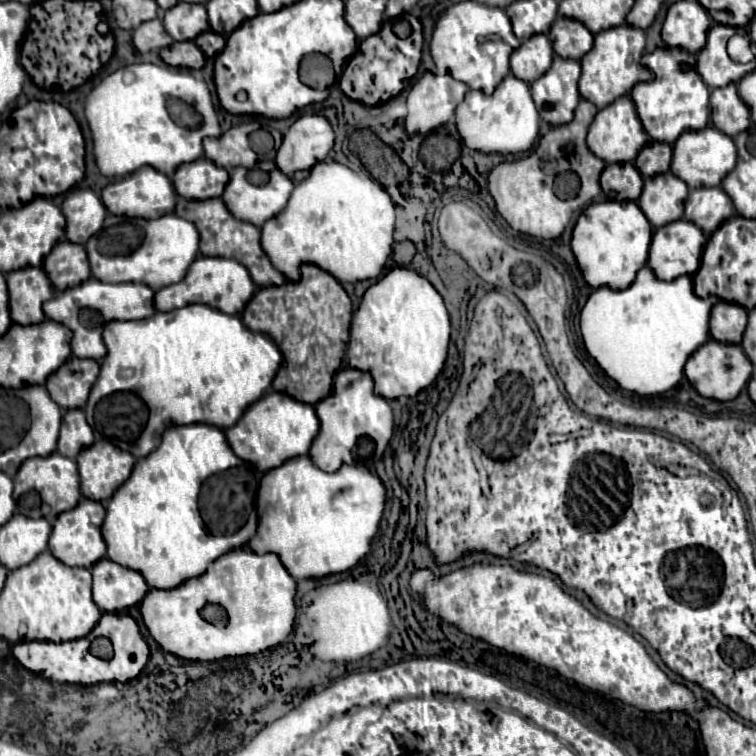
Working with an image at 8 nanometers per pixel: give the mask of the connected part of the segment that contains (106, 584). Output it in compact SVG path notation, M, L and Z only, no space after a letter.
M102 558L92 566L92 594L102 612L118 612L138 604L150 586L136 570L118 566L116 562Z

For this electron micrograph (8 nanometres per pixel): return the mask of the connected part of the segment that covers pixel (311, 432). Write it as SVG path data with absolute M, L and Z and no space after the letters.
M268 392L254 402L246 414L226 430L226 438L238 458L252 462L260 472L282 466L286 460L308 454L312 440L318 434L318 416L312 406L298 402L282 392Z

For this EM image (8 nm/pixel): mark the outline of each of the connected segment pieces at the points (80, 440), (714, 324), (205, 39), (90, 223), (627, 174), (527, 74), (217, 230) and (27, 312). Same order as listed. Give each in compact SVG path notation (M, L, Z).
M68 410L62 416L62 428L58 438L58 452L70 460L76 460L76 456L90 446L94 440L92 430L86 422L86 416L82 410Z
M718 302L710 314L710 336L718 342L740 344L746 330L748 312L732 302Z
M212 30L202 32L194 42L198 44L198 48L200 48L208 58L214 58L214 56L224 48L224 38L222 38L220 34L214 34Z
M74 188L68 192L62 212L66 216L66 238L74 244L86 244L106 218L106 206L90 188Z
M630 162L608 164L600 178L602 190L610 200L626 202L636 200L642 194L642 174Z
M536 34L522 42L518 50L514 50L510 58L510 70L516 78L524 82L534 82L540 78L554 58L554 50L546 34Z
M178 198L174 212L180 218L190 218L190 222L194 222L194 226L198 226L198 232L200 232L200 238L202 238L202 242L200 242L202 256L214 254L214 256L220 256L220 258L234 258L234 260L242 262L246 266L246 270L250 270L250 276L254 278L254 284L260 286L260 288L282 286L286 282L286 278L272 266L270 258L266 256L266 252L260 246L260 228L250 224L250 222L236 220L226 210L226 204L222 202L222 198L212 198L212 200Z
M22 268L6 274L12 320L26 326L44 322L42 304L50 300L50 280L42 268Z

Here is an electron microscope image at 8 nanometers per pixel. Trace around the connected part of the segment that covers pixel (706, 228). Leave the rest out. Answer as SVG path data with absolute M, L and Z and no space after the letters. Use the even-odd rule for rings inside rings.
M720 186L690 190L686 198L684 218L694 222L706 234L712 234L732 214L734 206Z

